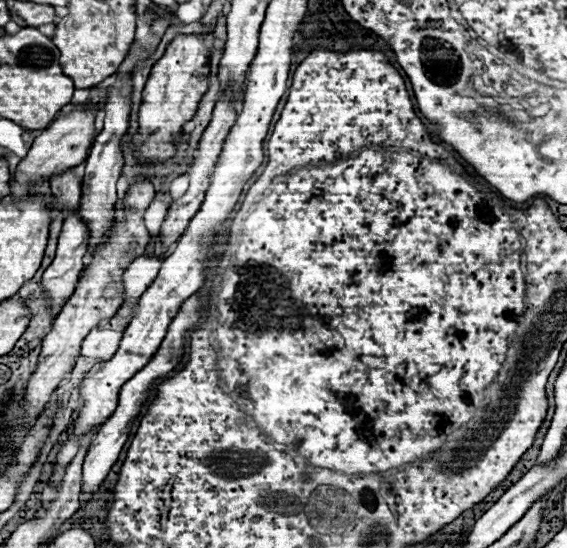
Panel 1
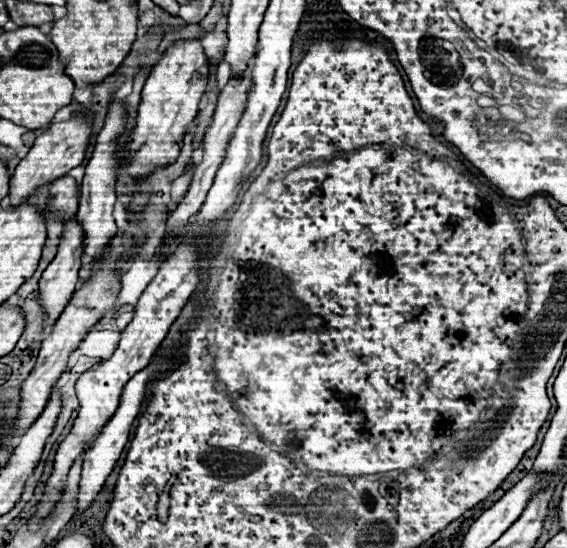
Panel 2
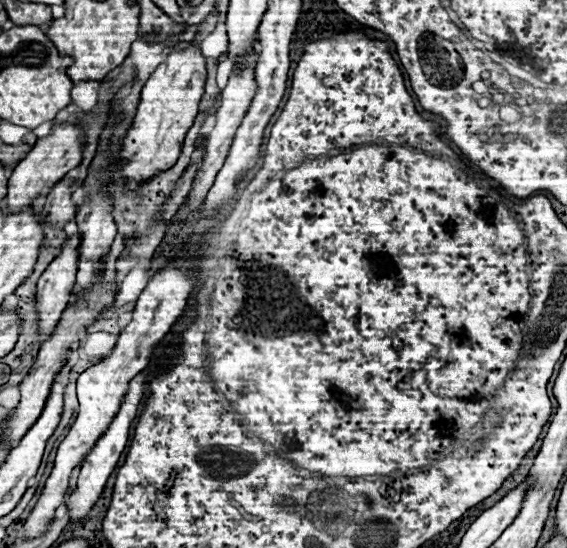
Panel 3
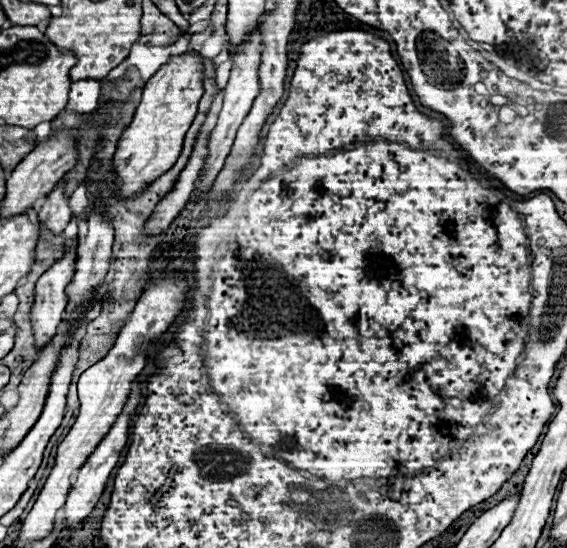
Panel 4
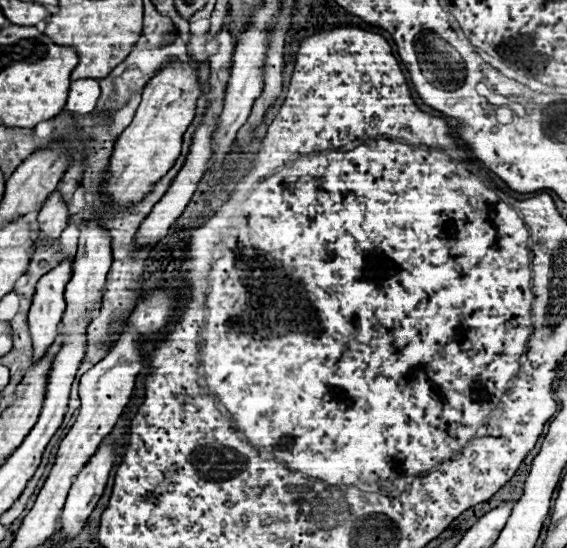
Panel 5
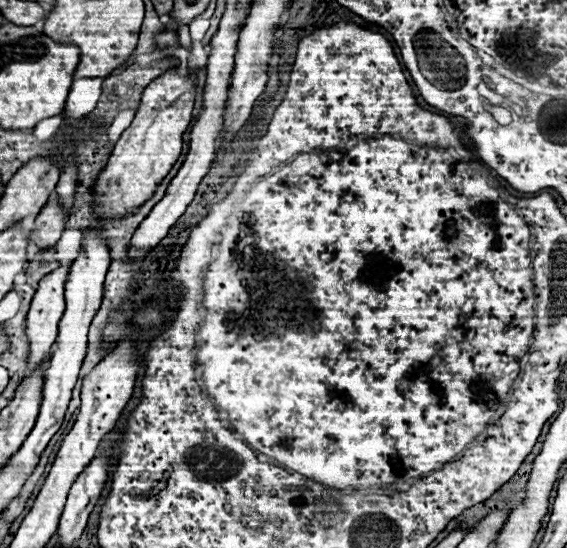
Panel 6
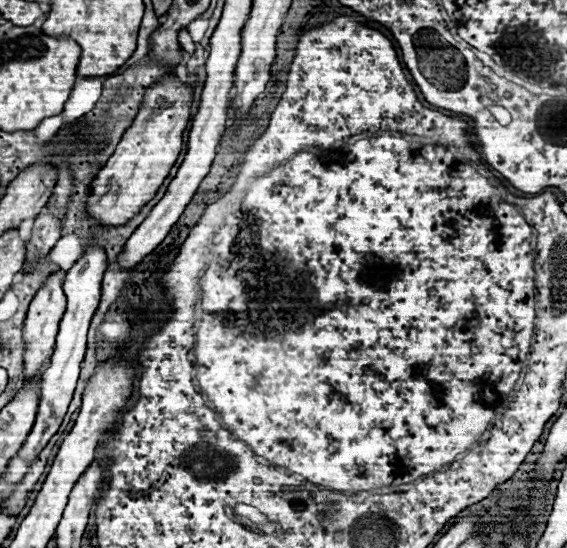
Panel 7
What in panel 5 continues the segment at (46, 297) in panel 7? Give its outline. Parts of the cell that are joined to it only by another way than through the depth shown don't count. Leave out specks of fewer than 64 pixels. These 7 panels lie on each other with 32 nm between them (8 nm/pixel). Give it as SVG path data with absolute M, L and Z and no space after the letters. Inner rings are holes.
M62 260L36 284L34 302L28 314L30 334L34 342L34 362L36 358L42 358L46 346L50 346L50 342L54 342L58 334L58 324L66 308L64 288L72 276L72 262L74 260Z

